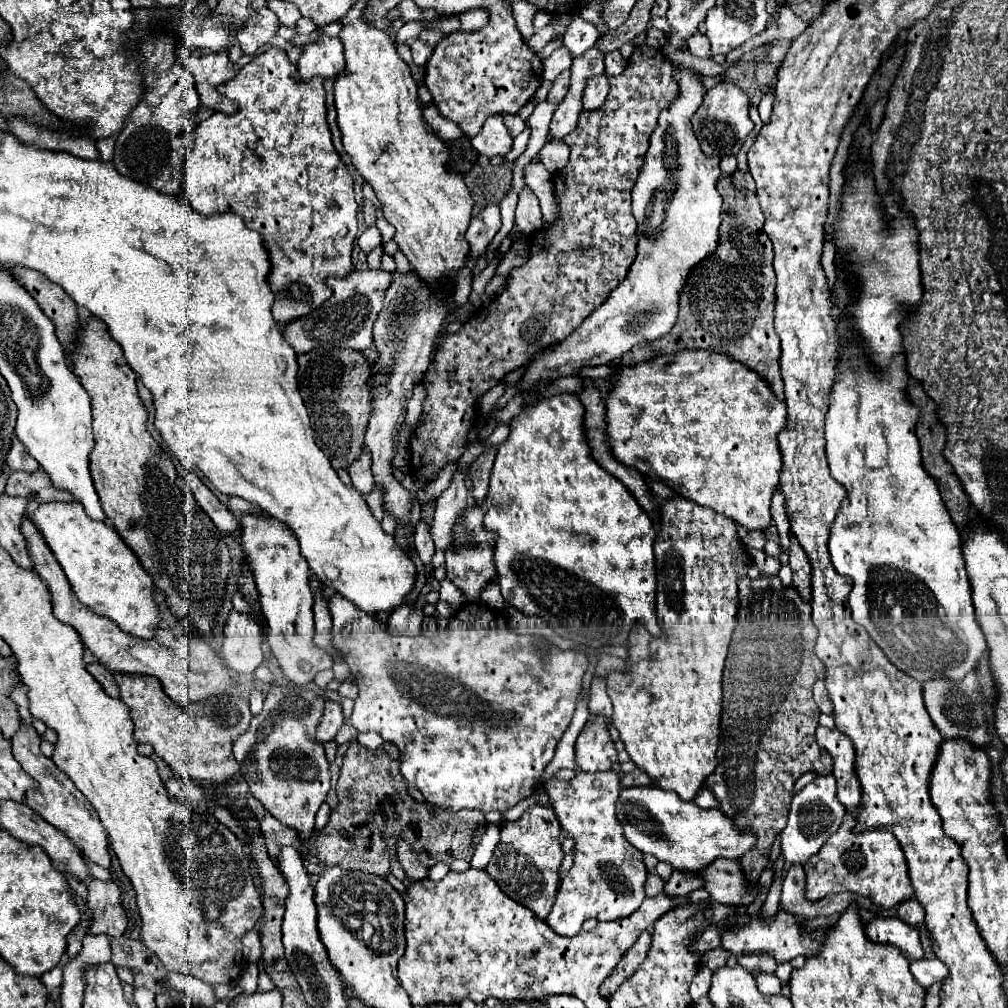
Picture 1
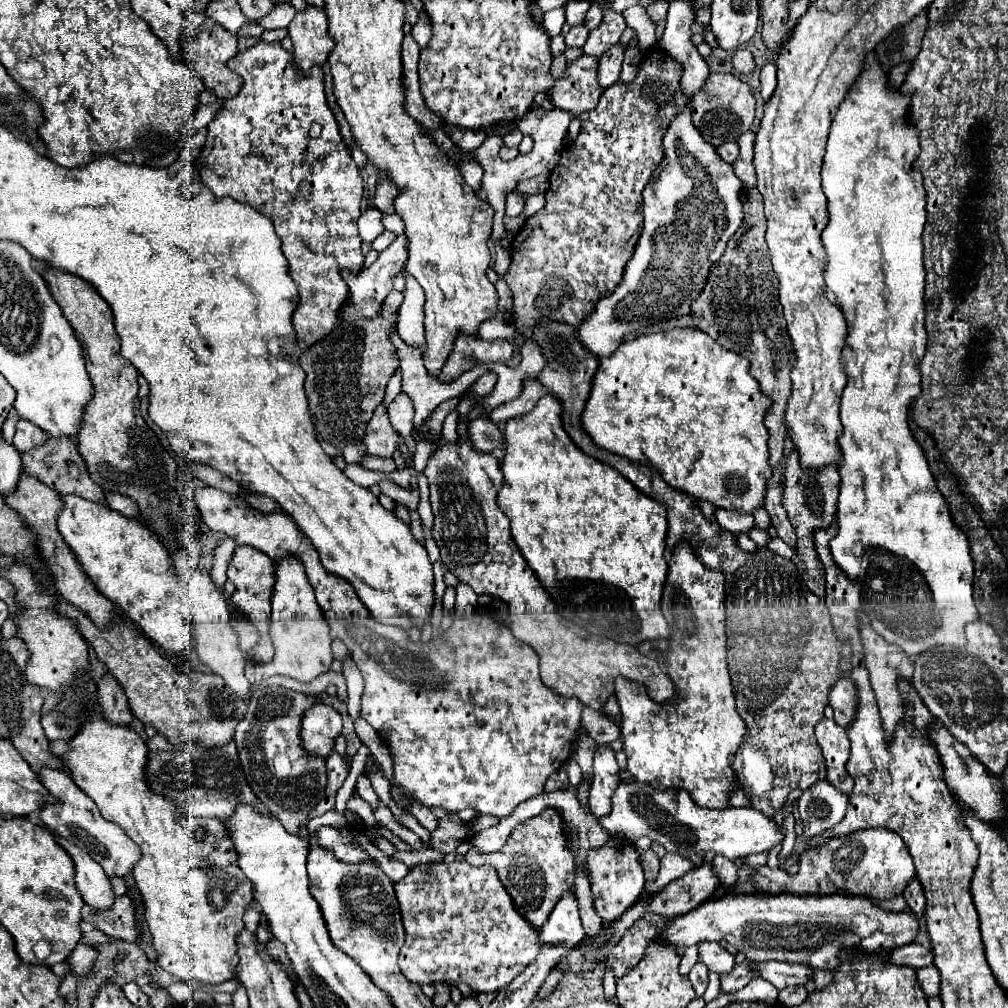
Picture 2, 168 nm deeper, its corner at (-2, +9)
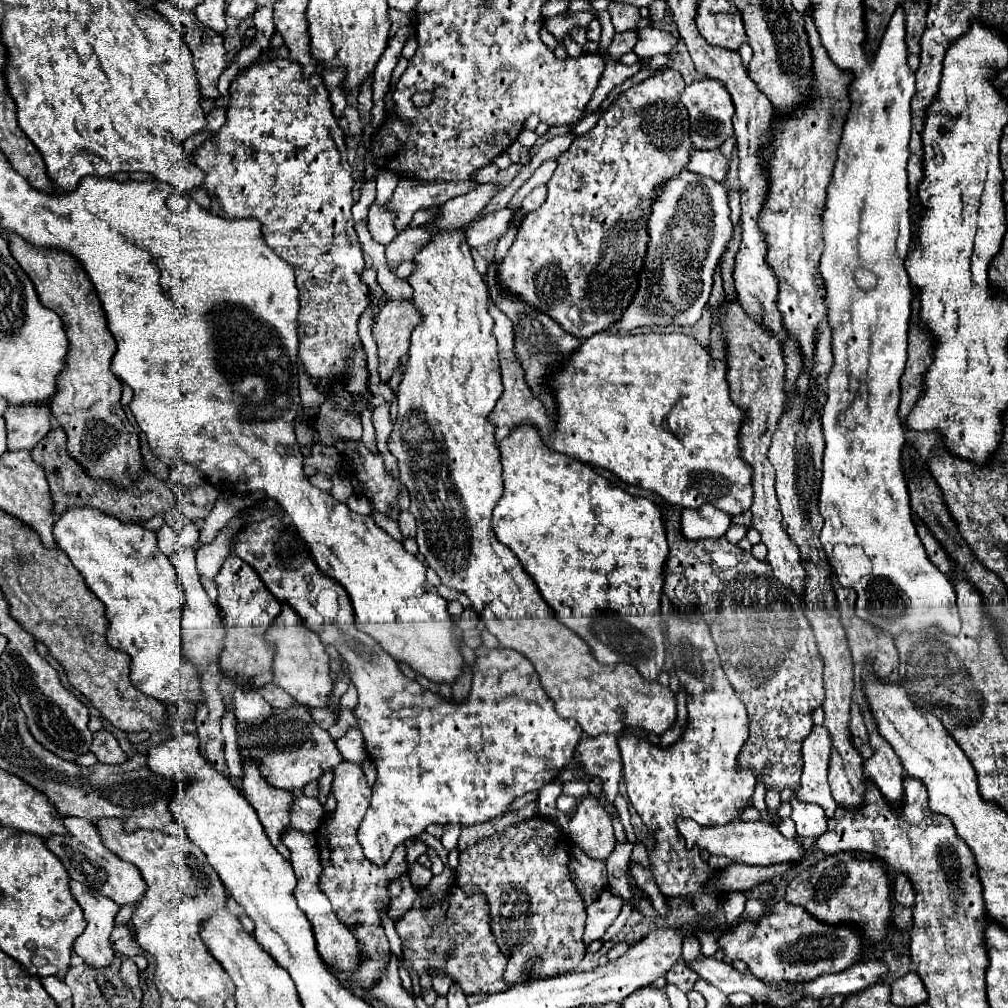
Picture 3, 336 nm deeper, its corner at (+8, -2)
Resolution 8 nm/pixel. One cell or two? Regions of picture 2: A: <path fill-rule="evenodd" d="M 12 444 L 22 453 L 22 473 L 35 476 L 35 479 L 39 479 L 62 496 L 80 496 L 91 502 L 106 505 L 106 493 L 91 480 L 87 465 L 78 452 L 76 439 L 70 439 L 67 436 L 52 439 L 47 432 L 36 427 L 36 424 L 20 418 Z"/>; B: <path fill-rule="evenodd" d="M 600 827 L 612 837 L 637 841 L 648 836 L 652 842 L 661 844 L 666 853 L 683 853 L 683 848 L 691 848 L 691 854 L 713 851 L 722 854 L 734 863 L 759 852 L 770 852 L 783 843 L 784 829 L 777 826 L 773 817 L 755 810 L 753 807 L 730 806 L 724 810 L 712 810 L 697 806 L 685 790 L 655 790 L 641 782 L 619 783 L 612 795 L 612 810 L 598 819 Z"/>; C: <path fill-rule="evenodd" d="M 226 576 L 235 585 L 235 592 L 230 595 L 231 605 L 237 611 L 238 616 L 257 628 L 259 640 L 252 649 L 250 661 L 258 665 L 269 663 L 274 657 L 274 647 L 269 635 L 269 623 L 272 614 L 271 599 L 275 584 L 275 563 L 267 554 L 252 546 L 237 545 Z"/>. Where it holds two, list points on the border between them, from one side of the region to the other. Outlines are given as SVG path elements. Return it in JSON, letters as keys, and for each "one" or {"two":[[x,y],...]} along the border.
{"A":{"two":[[49,438],[40,445],[22,453]]},"B":"one","C":"one"}

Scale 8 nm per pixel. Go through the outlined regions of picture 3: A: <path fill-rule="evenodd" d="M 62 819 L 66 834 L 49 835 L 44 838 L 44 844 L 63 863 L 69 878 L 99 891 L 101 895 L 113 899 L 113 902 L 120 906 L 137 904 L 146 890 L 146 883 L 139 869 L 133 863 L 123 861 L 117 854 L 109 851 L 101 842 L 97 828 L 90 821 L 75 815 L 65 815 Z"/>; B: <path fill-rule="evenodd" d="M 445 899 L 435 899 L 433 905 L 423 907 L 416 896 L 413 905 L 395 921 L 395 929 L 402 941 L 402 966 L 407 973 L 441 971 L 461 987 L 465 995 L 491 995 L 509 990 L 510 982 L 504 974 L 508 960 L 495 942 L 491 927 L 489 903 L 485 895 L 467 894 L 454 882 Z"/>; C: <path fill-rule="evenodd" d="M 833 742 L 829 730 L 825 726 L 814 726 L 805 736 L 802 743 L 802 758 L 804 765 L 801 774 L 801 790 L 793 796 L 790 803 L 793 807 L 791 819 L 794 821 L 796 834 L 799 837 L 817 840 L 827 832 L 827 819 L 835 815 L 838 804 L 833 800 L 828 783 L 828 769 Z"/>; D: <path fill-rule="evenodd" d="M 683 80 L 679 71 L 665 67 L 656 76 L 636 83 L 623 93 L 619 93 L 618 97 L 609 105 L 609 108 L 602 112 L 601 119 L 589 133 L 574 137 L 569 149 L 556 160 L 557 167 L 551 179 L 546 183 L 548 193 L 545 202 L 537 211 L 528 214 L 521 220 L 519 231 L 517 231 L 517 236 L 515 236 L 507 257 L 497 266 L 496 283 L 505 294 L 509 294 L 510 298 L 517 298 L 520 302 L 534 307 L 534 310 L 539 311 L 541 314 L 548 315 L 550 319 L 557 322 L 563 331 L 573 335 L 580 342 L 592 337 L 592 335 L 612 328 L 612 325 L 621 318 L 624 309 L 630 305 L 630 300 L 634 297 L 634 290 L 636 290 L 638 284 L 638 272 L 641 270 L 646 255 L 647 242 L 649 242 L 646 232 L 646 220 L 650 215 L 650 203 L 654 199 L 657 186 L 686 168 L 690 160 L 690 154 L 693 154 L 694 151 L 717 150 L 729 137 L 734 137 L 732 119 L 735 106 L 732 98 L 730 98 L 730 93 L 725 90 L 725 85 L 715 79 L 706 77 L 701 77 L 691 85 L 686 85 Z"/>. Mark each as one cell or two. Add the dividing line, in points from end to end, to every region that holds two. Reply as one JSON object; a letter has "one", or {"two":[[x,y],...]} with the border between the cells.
{"A":"one","B":"one","C":{"two":[[795,795],[801,800],[818,804],[828,817]]},"D":{"two":[[686,85],[680,93],[680,102],[688,116],[690,153]]}}

